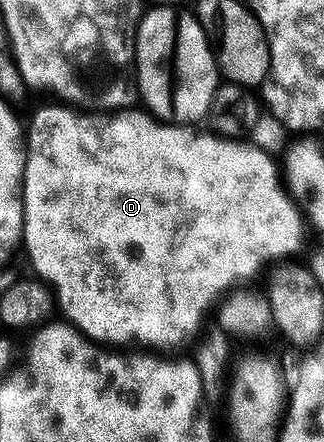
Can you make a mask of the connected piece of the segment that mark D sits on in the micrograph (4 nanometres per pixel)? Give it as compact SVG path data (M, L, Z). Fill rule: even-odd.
M54 104L55 106L43 106L31 118L31 127L28 125L25 130L25 149L27 152L27 163L23 173L23 237L21 239L22 249L27 249L27 258L31 261L31 266L36 270L34 273L46 285L53 288L53 297L57 303L57 310L70 325L77 329L93 342L100 344L110 344L115 348L123 348L126 342L140 342L143 348L163 348L159 346L179 346L182 342L190 343L204 325L203 316L207 309L214 307L239 282L242 278L251 278L263 265L266 267L274 260L287 260L303 246L303 226L305 219L298 206L295 205L295 199L287 193L284 183L281 181L281 170L277 165L276 159L270 153L261 148L252 145L247 140L236 140L233 138L224 138L214 132L202 134L199 128L191 124L168 124L155 117L154 114L143 108L128 108L126 110L116 110L114 112L80 112L66 104Z

